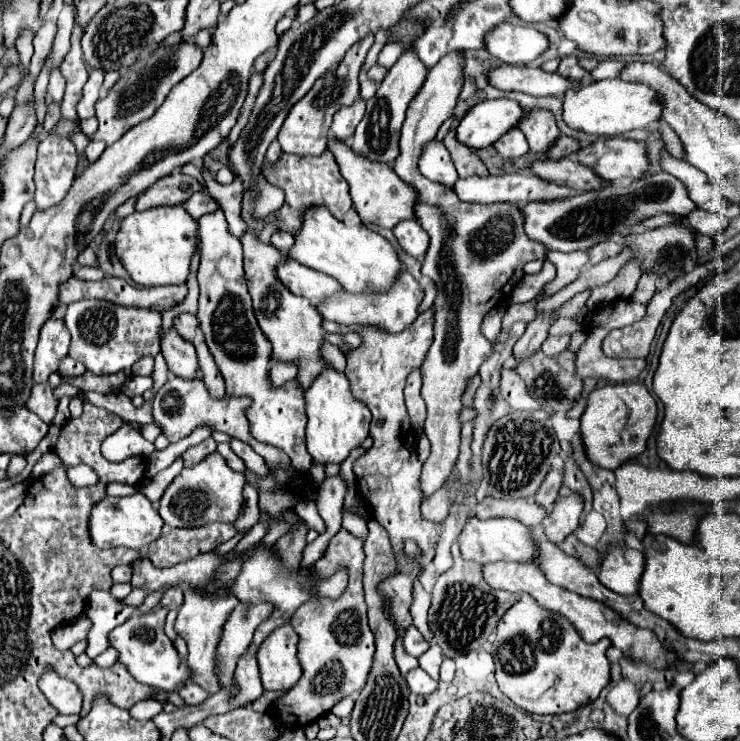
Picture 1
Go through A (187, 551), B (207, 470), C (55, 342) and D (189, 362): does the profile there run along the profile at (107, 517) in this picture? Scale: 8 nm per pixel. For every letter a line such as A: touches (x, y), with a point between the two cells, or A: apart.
A: touches (156, 538)
B: touches (159, 515)
C: apart
D: apart

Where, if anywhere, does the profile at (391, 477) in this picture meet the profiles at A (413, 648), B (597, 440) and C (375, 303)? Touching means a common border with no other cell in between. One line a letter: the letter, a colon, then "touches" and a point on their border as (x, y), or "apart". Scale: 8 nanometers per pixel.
A: touches (404, 646)
B: apart
C: touches (370, 324)

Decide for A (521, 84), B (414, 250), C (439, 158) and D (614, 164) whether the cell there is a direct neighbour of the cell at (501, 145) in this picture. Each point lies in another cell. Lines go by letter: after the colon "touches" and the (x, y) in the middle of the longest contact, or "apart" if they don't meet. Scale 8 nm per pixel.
A: apart
B: apart
C: apart
D: apart

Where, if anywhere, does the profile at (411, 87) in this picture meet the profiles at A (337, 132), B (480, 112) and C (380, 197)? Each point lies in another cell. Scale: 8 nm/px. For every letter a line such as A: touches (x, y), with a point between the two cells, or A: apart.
A: touches (358, 123)
B: apart
C: touches (366, 158)

